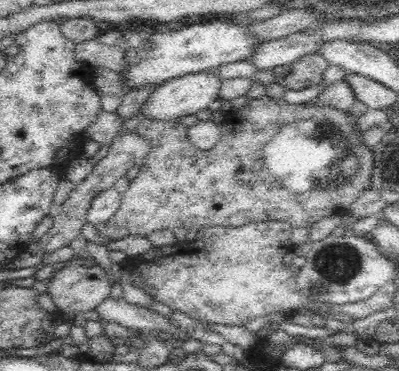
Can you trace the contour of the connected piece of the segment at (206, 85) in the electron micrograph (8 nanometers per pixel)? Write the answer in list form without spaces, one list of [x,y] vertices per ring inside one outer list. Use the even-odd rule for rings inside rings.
[[[215,69],[209,71],[190,72],[183,76],[173,77],[162,82],[153,94],[149,96],[147,104],[140,112],[146,113],[153,119],[179,118],[190,114],[196,114],[200,110],[208,108],[211,102],[221,97],[221,84],[225,78],[221,77]]]

